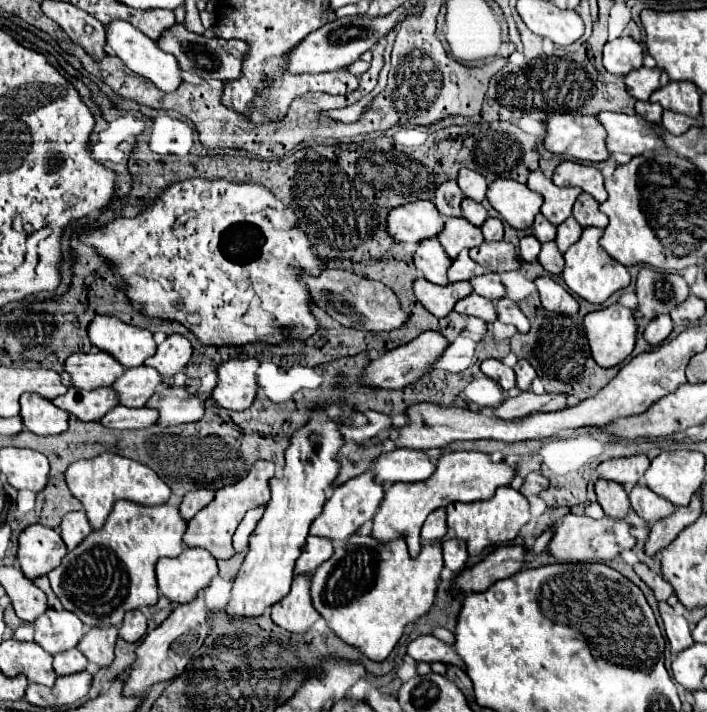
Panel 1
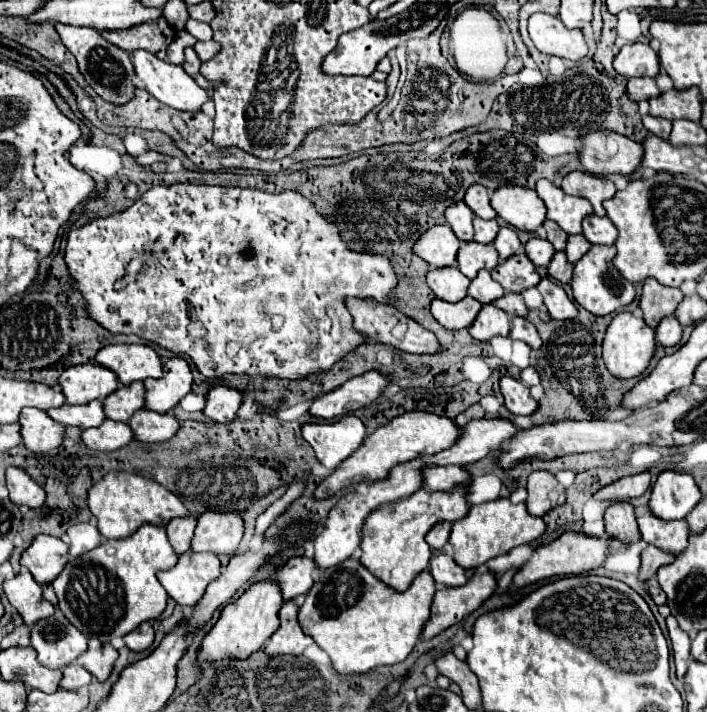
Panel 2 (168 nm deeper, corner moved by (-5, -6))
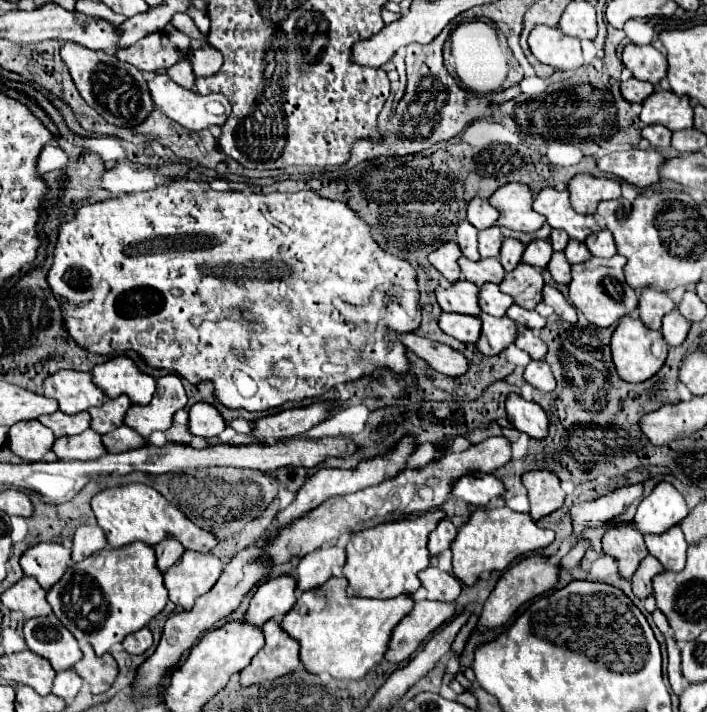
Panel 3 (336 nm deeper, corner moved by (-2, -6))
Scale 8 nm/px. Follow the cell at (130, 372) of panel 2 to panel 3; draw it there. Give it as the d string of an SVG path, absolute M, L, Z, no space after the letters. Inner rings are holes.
M114 356L102 364L96 364L92 376L106 396L116 398L126 394L132 404L148 404L156 390L156 380L140 370L130 356Z

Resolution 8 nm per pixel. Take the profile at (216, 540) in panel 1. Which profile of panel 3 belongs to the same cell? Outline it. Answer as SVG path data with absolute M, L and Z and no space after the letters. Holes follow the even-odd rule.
M128 484L102 490L92 498L92 510L98 520L98 526L104 530L108 544L112 548L120 548L136 540L156 546L170 534L174 534L184 544L186 550L210 552L218 544L218 538L212 532L198 528L176 506L168 504L154 488L146 484Z

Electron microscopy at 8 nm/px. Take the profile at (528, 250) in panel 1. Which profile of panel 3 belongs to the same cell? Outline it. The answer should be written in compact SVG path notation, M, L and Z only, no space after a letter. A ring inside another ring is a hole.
M532 240L522 254L522 262L536 268L546 268L550 258L552 258L552 246L548 240Z

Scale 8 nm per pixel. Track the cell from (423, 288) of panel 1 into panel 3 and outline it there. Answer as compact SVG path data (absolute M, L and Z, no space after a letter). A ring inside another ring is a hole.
M442 312L438 324L446 334L458 338L460 342L472 342L472 344L478 340L482 328L480 318L472 318L470 314L452 314L452 312Z

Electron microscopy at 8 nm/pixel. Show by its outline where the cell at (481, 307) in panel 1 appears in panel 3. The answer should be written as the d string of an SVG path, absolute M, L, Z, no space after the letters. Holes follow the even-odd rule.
M482 312L482 332L476 342L476 348L486 354L494 356L500 354L508 344L514 342L516 338L516 324L512 320L504 318L492 318L490 314Z

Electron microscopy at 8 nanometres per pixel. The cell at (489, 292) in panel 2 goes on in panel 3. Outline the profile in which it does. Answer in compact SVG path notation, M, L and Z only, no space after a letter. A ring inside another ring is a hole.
M486 282L484 286L480 286L480 294L478 294L478 302L480 302L480 310L492 316L504 316L504 312L508 310L508 306L512 304L512 298L504 292L498 290L498 284L490 284Z

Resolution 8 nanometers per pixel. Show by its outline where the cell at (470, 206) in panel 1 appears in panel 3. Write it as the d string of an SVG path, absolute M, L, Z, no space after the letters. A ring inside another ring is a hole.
M490 226L488 230L480 230L478 232L478 252L480 252L480 256L482 258L498 256L502 240L504 240L504 236L500 234L498 226Z

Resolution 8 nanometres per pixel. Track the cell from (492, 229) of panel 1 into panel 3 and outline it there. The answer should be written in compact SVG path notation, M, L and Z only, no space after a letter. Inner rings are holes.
M506 238L502 242L502 248L500 248L500 262L504 266L504 270L514 270L520 262L520 256L524 252L524 244L520 240L514 240L514 238Z

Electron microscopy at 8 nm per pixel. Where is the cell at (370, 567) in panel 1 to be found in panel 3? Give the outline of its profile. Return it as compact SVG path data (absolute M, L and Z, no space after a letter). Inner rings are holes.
M332 576L324 586L300 594L294 608L284 616L282 628L300 642L300 658L308 672L328 672L336 680L360 680L372 666L384 662L392 630L412 606L410 594L392 600L350 596L348 580Z

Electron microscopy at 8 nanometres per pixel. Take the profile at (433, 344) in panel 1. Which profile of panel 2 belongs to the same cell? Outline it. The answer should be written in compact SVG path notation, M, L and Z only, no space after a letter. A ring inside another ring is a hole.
M371 370L371 374L363 374L361 378L351 378L329 394L315 398L309 408L309 414L321 420L331 420L343 414L351 414L381 396L385 386L389 384L387 376Z

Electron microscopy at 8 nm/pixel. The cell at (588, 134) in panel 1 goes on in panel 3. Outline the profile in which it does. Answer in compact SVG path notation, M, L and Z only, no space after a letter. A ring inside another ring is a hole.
M630 148L626 152L612 152L598 158L596 166L606 172L614 174L634 186L650 186L660 180L658 168L662 164L662 154L658 150L638 150Z

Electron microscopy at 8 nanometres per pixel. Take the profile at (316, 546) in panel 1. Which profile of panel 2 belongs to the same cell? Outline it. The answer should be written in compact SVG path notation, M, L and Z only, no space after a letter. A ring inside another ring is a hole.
M291 558L279 572L277 572L277 584L281 588L283 602L289 602L293 598L299 598L309 592L313 586L313 574L315 574L315 562L307 558Z

